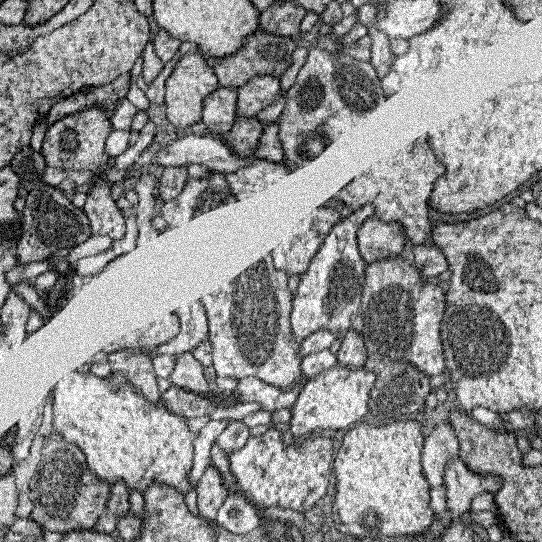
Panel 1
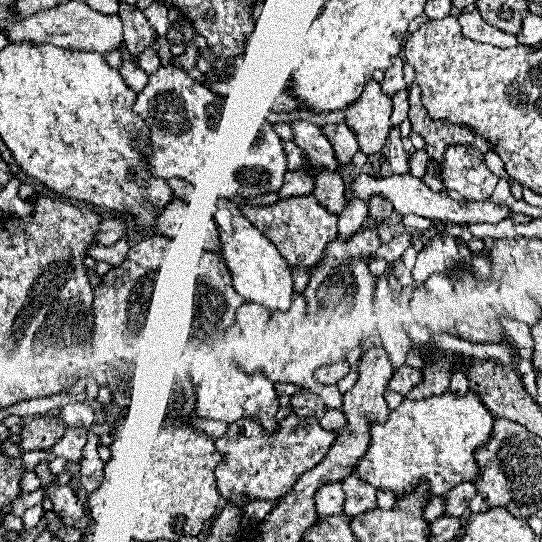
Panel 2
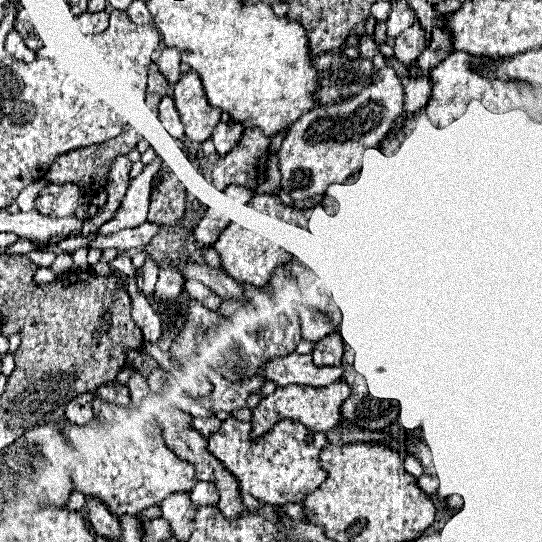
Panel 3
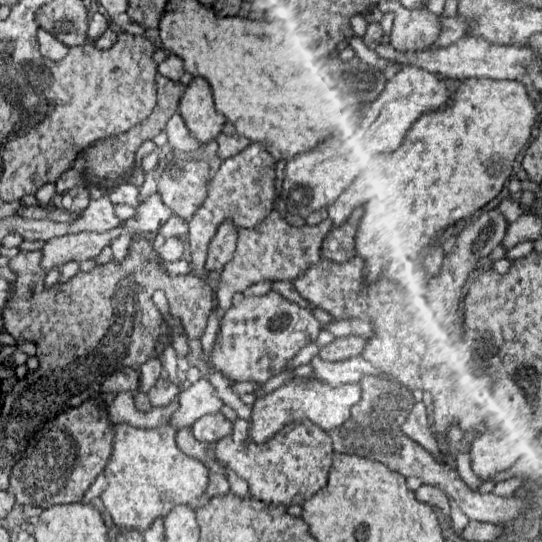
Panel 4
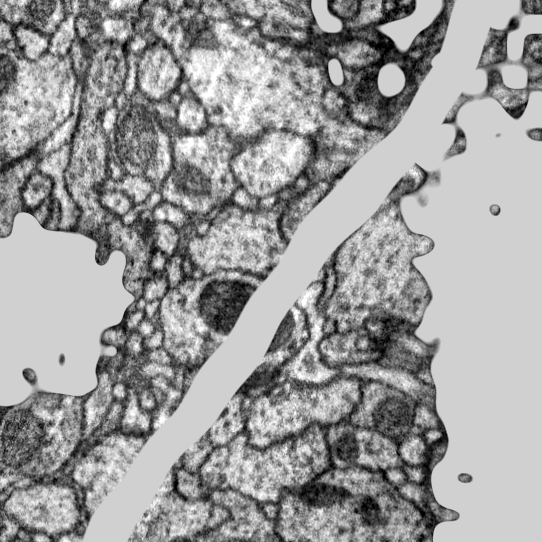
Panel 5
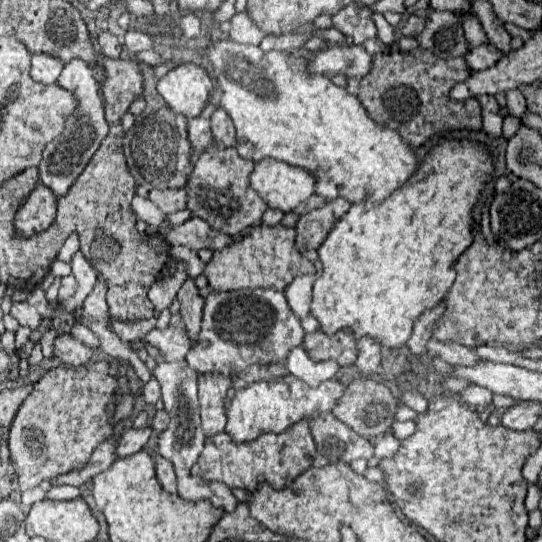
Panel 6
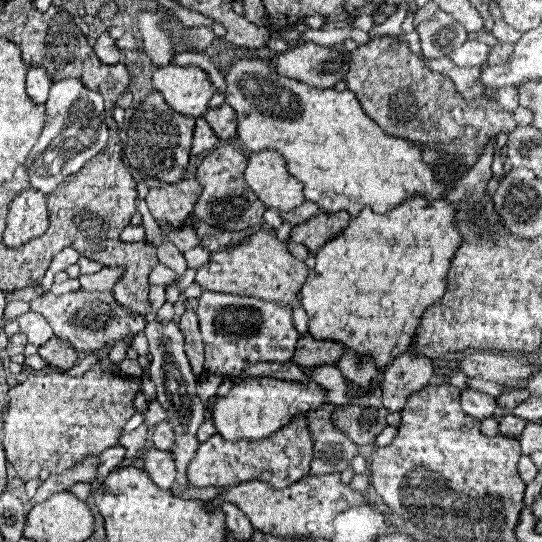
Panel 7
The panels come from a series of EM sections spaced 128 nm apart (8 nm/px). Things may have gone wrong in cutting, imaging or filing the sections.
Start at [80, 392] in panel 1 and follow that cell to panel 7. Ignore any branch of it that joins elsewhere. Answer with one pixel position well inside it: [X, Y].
[148, 528]

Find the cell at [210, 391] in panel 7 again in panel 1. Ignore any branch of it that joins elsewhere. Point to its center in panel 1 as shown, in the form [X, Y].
[235, 437]

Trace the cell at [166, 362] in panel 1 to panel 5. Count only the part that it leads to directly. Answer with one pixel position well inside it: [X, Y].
[147, 399]

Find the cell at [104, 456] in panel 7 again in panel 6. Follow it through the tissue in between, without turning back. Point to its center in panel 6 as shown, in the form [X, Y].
[134, 440]

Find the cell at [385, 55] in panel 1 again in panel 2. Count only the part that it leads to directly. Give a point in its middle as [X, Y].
[137, 35]

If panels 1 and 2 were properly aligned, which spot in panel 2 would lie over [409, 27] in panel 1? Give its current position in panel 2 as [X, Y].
[114, 43]

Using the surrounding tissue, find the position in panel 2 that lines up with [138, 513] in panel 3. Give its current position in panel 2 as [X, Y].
[410, 512]

